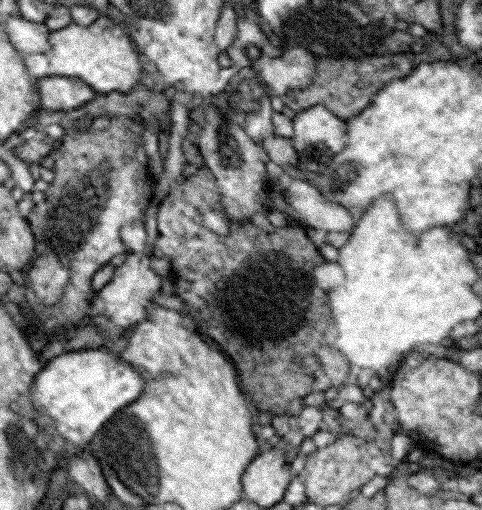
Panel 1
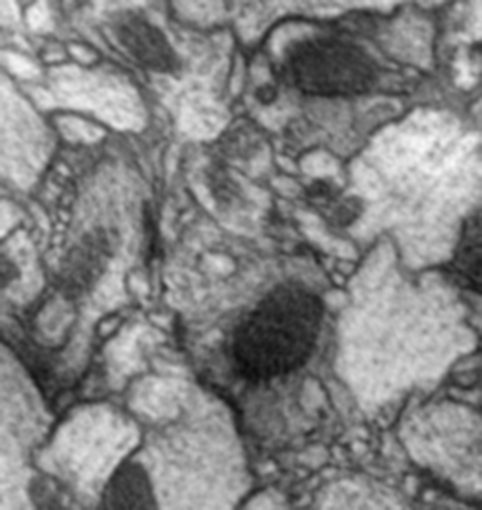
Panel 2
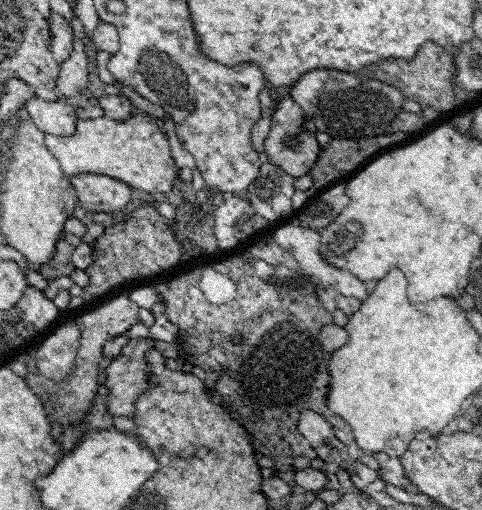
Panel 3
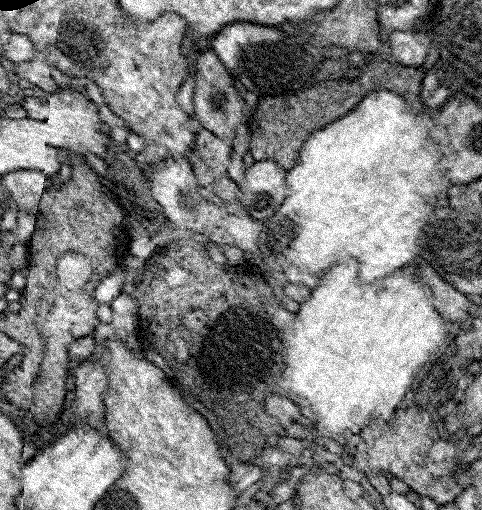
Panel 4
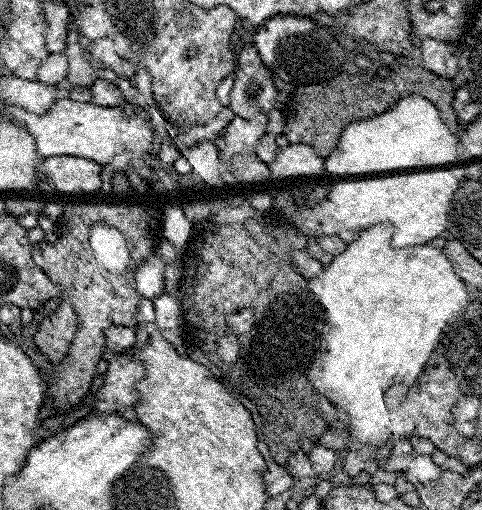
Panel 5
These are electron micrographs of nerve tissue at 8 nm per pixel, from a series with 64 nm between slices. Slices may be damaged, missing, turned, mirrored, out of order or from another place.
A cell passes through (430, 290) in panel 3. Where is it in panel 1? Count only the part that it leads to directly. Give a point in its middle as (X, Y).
(431, 137)

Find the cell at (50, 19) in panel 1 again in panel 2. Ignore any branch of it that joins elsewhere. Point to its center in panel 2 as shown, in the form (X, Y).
(54, 52)

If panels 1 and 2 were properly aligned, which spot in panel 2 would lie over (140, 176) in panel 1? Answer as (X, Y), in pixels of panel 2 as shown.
(141, 223)

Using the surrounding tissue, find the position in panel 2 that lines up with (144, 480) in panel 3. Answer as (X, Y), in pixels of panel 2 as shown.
(128, 455)

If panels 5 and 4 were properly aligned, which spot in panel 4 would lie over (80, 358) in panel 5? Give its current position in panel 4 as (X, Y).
(49, 377)

